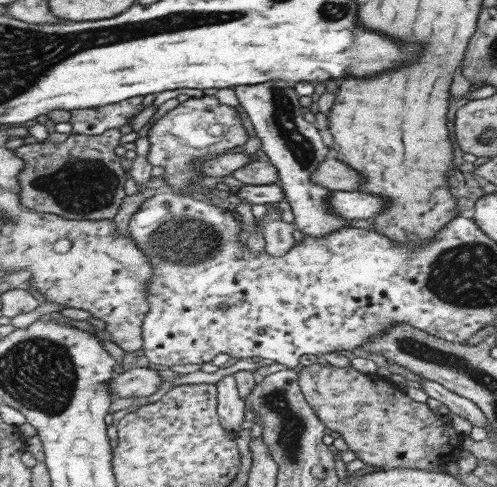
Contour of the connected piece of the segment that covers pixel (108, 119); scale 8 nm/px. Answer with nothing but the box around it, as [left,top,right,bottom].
[72,97,144,136]

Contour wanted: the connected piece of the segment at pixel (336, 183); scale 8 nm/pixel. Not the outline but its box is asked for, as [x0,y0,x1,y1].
[312,159,362,191]

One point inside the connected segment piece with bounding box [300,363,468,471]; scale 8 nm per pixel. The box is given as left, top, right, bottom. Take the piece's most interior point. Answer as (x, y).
(385, 427)

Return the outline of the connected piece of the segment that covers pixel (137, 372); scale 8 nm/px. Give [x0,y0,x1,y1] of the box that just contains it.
[110,367,164,397]

